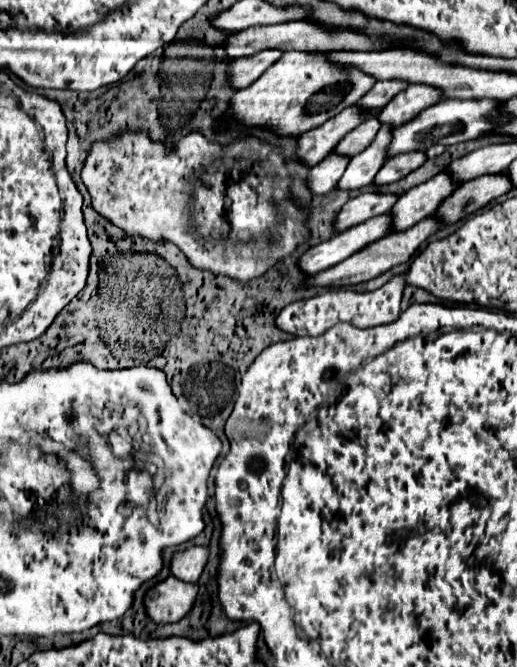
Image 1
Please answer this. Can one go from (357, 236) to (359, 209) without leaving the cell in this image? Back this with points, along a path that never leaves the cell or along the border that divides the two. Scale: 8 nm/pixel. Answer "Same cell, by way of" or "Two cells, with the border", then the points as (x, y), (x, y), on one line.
Two cells, with the border (333, 234), (360, 226), (364, 221), (369, 221), (374, 217), (384, 216), (386, 213), (389, 213)

